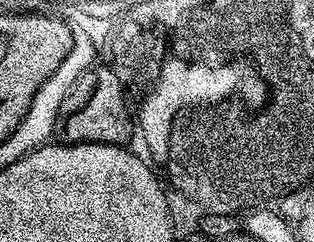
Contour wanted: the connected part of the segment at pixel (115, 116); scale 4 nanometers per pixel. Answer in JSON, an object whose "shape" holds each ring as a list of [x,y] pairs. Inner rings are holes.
{"shape":[[[78,77],[66,90],[58,115],[58,140],[61,144],[119,144],[127,145],[132,132],[128,117],[129,105],[124,105],[125,89],[112,84],[92,84],[92,80]]]}

